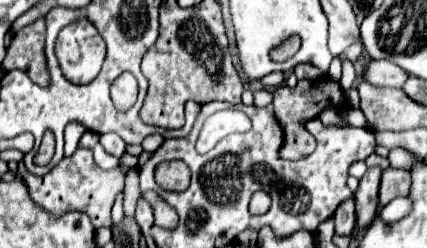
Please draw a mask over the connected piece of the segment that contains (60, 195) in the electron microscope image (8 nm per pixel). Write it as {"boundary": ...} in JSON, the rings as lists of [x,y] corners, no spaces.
{"boundary":[[[77,149],[71,157],[63,159],[59,165],[55,165],[43,177],[27,173],[25,165],[19,163],[19,175],[21,175],[21,179],[25,179],[25,183],[29,187],[29,195],[37,205],[45,207],[53,215],[63,215],[63,213],[75,211],[75,209],[85,211],[85,213],[89,213],[95,229],[111,227],[111,207],[113,207],[117,193],[123,191],[123,181],[125,181],[125,173],[121,167],[115,167],[109,173],[103,171],[101,167],[97,167],[93,161],[91,149]]]}

